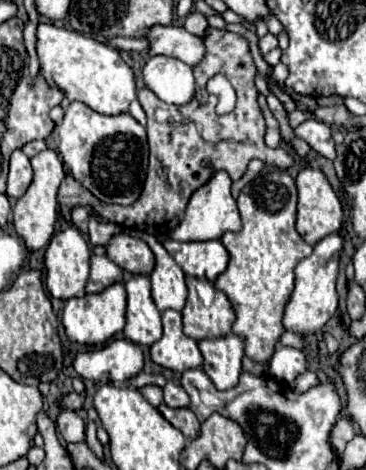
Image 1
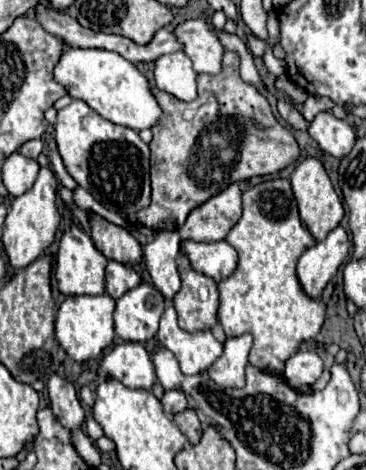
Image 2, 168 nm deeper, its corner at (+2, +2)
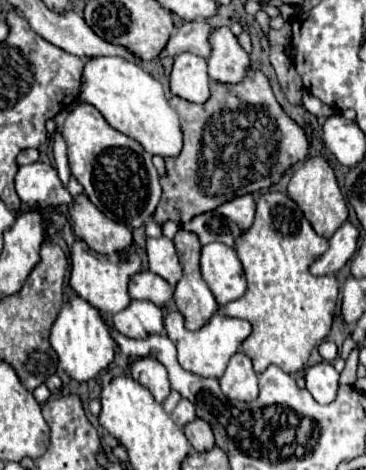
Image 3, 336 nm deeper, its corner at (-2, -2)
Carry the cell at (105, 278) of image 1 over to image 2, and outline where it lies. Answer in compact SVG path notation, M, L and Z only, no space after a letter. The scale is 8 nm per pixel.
M115 260L107 266L107 294L115 300L123 296L127 290L141 284L141 280L141 274L137 274L131 266L125 266Z

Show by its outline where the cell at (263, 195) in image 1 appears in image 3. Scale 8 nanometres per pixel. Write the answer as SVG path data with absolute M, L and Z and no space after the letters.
M267 192L257 200L255 220L249 230L235 238L235 252L243 264L247 290L241 298L227 302L221 312L229 318L251 322L253 330L241 344L253 360L255 372L275 364L287 374L305 368L311 350L321 344L333 322L337 304L337 278L313 276L309 266L327 250L327 240L313 232L299 206L283 192Z

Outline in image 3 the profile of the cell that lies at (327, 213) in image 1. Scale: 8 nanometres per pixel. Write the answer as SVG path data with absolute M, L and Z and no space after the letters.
M313 156L307 162L303 162L293 172L287 192L297 202L297 206L303 210L303 214L311 222L313 230L323 238L331 238L333 232L347 220L347 206L345 206L343 194L337 186L333 168L327 164L327 160L323 156Z

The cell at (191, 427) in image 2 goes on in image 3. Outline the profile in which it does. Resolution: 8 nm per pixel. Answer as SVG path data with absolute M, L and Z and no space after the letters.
M195 418L193 422L185 424L185 436L187 436L187 440L191 442L191 446L197 452L205 452L205 450L215 446L211 426L205 420L201 420L201 418Z

